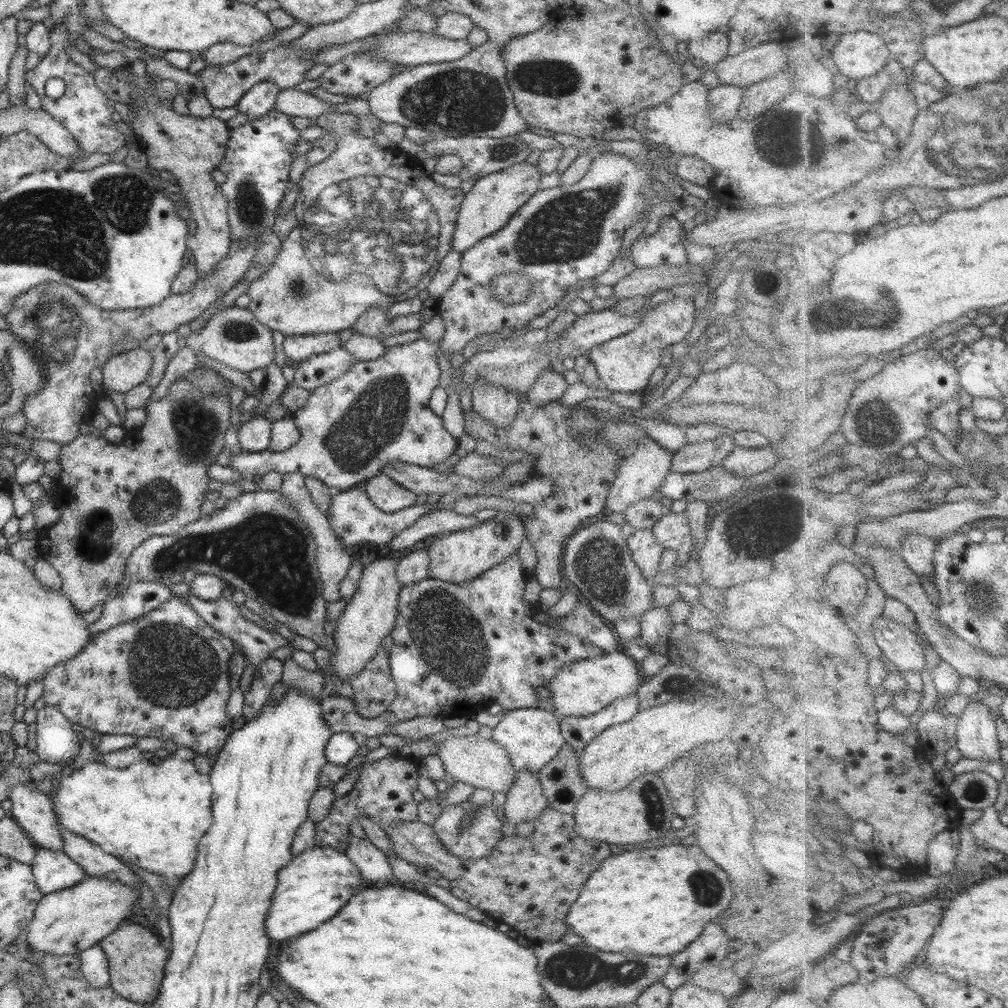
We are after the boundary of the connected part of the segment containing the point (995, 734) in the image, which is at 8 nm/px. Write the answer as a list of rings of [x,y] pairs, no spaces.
[[[971,701],[960,717],[957,747],[968,758],[983,762],[989,760],[999,766],[1002,758],[1002,741],[997,725],[998,718],[993,714],[992,709],[980,701]]]

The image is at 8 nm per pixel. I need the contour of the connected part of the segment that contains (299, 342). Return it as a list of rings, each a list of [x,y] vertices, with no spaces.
[[[339,333],[295,334],[286,336],[283,349],[294,365],[314,355],[321,355],[343,346]]]

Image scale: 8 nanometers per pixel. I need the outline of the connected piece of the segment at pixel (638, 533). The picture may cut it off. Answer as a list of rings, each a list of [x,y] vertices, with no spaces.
[[[652,529],[635,530],[627,538],[629,551],[633,556],[634,562],[640,567],[641,573],[648,579],[660,570],[660,556],[664,552],[661,544],[658,544]]]

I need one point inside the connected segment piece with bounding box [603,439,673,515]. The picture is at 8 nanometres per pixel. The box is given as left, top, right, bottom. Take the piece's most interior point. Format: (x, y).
(642, 472)

